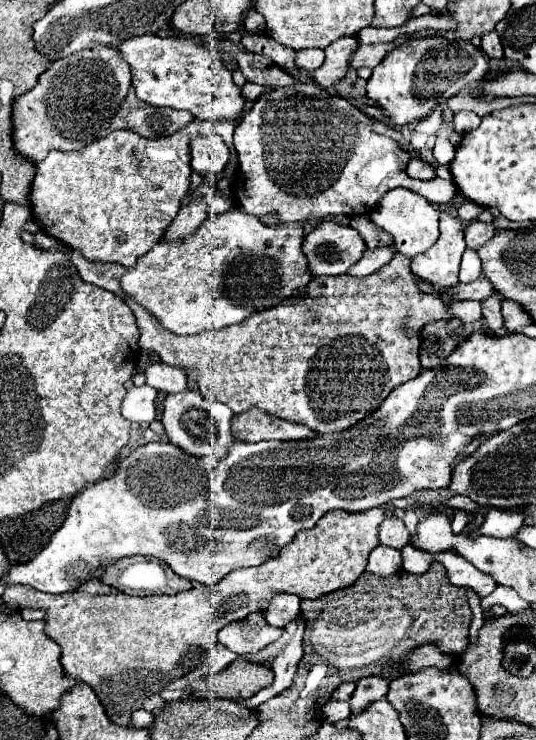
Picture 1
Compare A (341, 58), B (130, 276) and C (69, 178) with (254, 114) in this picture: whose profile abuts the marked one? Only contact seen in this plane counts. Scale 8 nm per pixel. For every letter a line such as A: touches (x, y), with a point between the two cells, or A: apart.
A: touches (323, 86)
B: touches (247, 212)
C: touches (232, 132)

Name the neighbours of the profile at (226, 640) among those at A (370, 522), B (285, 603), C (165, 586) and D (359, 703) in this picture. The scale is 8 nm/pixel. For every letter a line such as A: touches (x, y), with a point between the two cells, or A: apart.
A: touches (235, 621)
B: touches (266, 621)
C: apart
D: apart

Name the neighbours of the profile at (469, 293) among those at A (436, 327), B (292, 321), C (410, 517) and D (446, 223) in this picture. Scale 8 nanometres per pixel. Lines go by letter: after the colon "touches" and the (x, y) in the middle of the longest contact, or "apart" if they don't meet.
A: apart
B: touches (443, 298)
C: apart
D: touches (447, 286)

